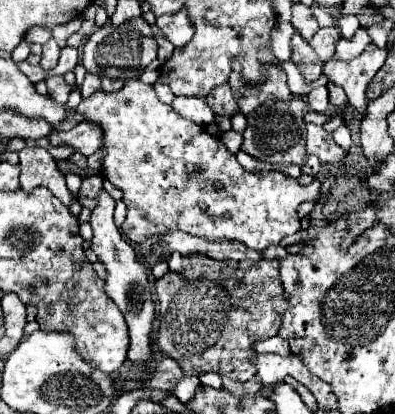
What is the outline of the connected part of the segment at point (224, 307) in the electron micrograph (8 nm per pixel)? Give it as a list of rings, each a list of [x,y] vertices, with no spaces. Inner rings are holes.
[[[185,255],[183,271],[167,271],[155,283],[155,291],[159,297],[159,333],[155,345],[167,357],[175,359],[185,375],[201,375],[201,373],[219,373],[227,375],[235,381],[249,381],[255,375],[255,365],[251,357],[255,355],[253,343],[263,341],[267,337],[277,335],[281,325],[281,315],[287,309],[287,293],[283,293],[283,285],[279,281],[279,261],[263,259],[263,261],[215,261],[205,255]]]

